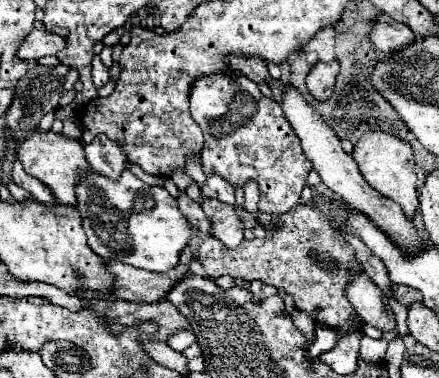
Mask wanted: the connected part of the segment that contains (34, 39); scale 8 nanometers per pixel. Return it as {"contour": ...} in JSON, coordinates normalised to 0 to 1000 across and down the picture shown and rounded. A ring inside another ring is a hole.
{"contour":[[[75,77],[57,114],[48,114],[39,151],[43,156],[93,156],[103,146],[125,146],[130,135],[139,135],[139,124],[148,124],[148,103],[134,93],[121,93],[112,82],[93,82],[93,77]]]}

